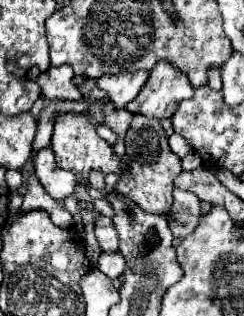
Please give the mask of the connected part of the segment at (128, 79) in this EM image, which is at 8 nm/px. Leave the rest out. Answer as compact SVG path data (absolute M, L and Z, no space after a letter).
M148 71L102 75L98 79L98 87L108 93L110 101L116 107L126 107L126 103L132 101L140 93L140 89L144 87L146 79L148 79Z

